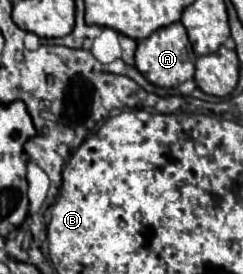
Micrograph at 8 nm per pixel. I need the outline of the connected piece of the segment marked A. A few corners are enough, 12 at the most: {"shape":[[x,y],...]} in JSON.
{"shape":[[182,22],[140,40],[136,68],[160,88],[194,78]]}

